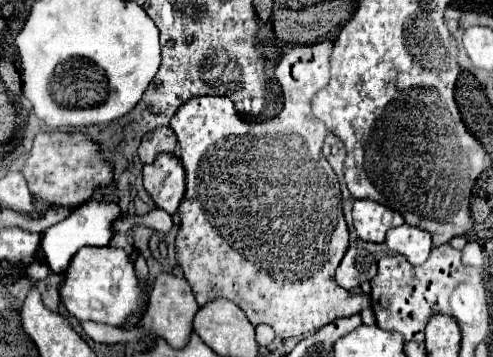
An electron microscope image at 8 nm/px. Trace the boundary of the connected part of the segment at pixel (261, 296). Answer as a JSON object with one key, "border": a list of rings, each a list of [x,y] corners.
{"border":[[[326,38],[284,50],[280,68],[274,68],[278,90],[266,96],[284,98],[284,108],[270,120],[242,122],[232,100],[226,96],[208,96],[184,102],[170,122],[186,170],[186,194],[178,208],[182,222],[176,238],[176,262],[182,268],[196,302],[204,306],[216,298],[232,300],[246,312],[254,326],[272,326],[280,340],[316,332],[336,318],[354,316],[364,308],[370,308],[368,294],[352,294],[334,280],[334,270],[348,248],[348,228],[342,214],[338,178],[320,152],[326,138],[326,126],[310,110],[312,96],[328,84],[330,54],[332,42]]]}

